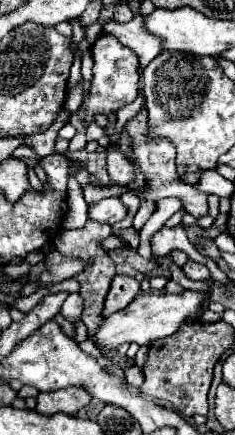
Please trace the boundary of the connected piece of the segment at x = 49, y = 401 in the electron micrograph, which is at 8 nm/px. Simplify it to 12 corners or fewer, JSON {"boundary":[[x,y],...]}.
{"boundary":[[83,386],[39,392],[35,412],[77,414],[89,402]]}

